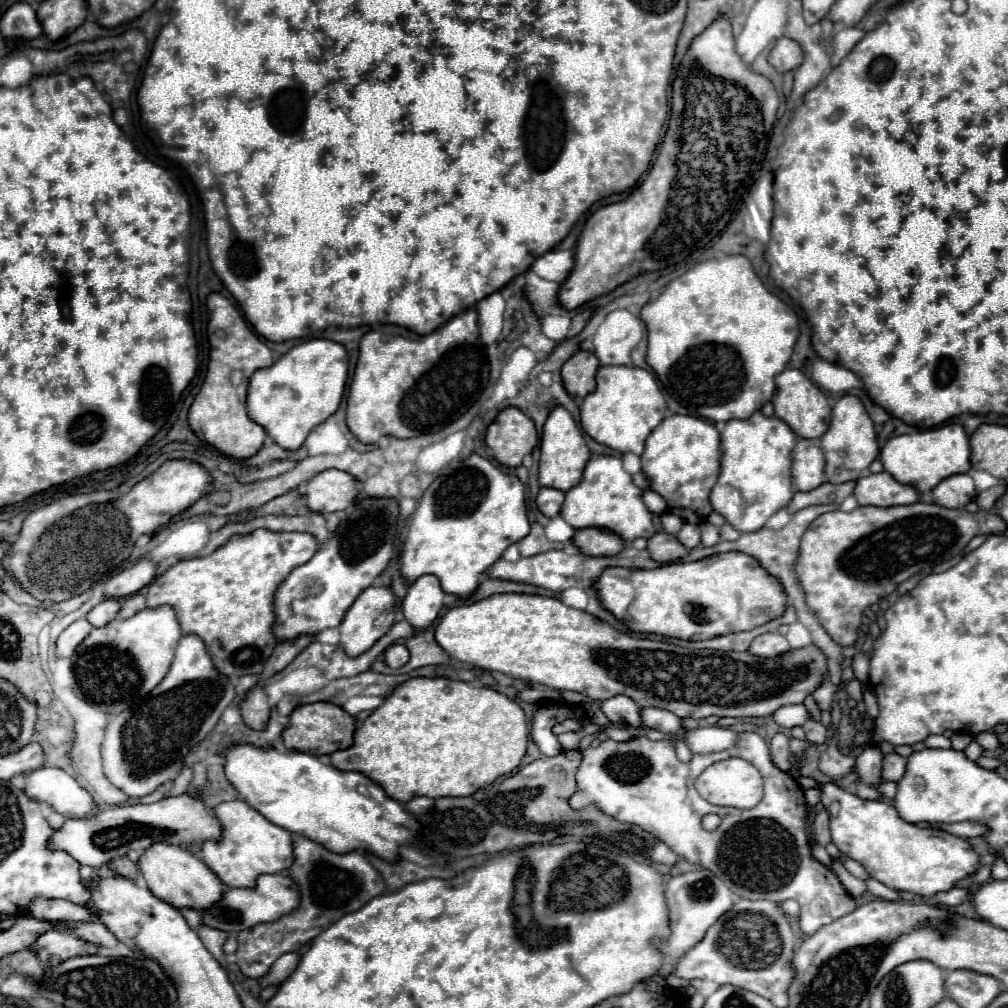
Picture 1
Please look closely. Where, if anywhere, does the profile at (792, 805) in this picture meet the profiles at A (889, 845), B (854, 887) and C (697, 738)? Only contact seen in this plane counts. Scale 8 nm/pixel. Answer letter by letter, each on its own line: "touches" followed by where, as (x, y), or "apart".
A: touches (799, 784)
B: touches (842, 884)
C: touches (721, 750)

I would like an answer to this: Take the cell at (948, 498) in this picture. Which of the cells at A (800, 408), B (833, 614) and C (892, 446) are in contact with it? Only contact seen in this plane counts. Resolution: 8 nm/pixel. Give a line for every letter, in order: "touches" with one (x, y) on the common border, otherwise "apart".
A: apart
B: touches (942, 506)
C: touches (945, 478)

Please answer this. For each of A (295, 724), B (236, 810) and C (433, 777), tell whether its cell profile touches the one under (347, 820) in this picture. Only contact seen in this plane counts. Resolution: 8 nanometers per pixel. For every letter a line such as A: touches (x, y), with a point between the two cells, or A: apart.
A: touches (304, 752)
B: touches (264, 816)
C: touches (368, 778)

